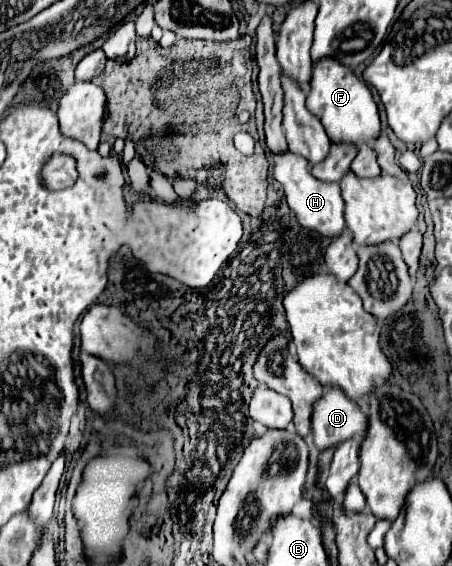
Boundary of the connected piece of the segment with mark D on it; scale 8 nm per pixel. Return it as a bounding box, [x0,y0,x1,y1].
[312,390,366,450]

